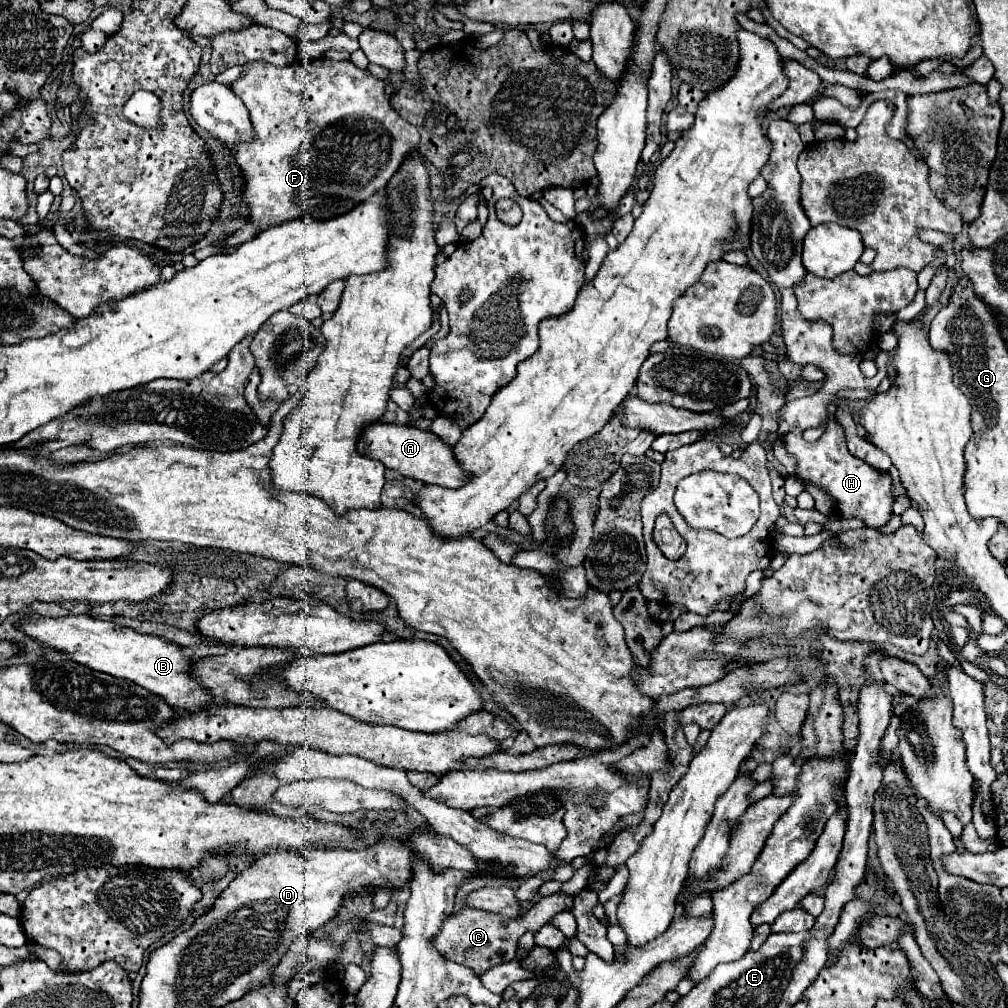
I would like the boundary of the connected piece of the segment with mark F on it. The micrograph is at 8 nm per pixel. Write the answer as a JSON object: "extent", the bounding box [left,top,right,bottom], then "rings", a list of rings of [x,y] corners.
{"extent":[230,58,420,226],"rings":[[[316,58],[316,60],[302,60],[302,62],[296,62],[296,64],[290,64],[290,66],[272,66],[272,64],[254,62],[248,68],[248,72],[244,74],[244,78],[236,80],[234,86],[230,86],[230,88],[246,104],[246,108],[250,112],[252,126],[254,126],[252,140],[236,144],[236,162],[242,168],[242,174],[244,174],[244,180],[246,180],[244,200],[250,206],[250,218],[254,222],[258,222],[260,226],[274,226],[274,224],[280,224],[280,222],[286,222],[286,220],[292,220],[292,218],[298,218],[298,216],[332,218],[332,216],[338,216],[338,214],[344,214],[344,212],[352,210],[358,202],[368,200],[376,190],[384,188],[390,182],[390,178],[398,172],[402,162],[420,144],[418,128],[412,126],[410,122],[406,122],[398,112],[394,112],[390,108],[390,102],[384,96],[384,82],[378,80],[376,76],[372,76],[368,70],[360,70],[350,60],[336,62],[336,60],[328,60],[328,58]]]}

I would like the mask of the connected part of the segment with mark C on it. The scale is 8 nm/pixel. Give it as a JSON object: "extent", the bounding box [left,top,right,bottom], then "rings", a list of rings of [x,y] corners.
{"extent":[432,892,572,976],"rings":[[[560,892],[542,898],[540,902],[536,902],[530,908],[530,912],[526,912],[524,916],[516,916],[516,918],[506,918],[506,916],[500,916],[494,912],[482,912],[482,910],[474,910],[474,908],[462,908],[460,912],[456,912],[444,920],[442,930],[436,934],[436,938],[432,938],[432,946],[446,960],[468,966],[474,970],[474,974],[482,976],[488,968],[502,964],[502,962],[510,962],[516,956],[518,938],[524,932],[540,930],[544,924],[550,922],[550,918],[554,914],[558,914],[560,910],[570,910],[570,908],[572,908],[572,898],[566,898]]]}

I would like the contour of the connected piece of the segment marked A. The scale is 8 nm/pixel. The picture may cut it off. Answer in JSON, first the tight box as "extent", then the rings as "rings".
{"extent":[358,422,470,488],"rings":[[[384,422],[368,426],[360,436],[358,452],[366,454],[368,458],[376,458],[384,462],[386,468],[396,470],[404,478],[420,480],[424,484],[460,488],[470,480],[470,476],[458,464],[454,456],[454,448],[442,442],[442,438],[438,438],[434,432],[416,428],[416,426],[396,426],[396,424],[384,424]]]}

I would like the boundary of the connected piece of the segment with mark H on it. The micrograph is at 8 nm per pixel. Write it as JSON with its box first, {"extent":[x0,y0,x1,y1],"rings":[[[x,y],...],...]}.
{"extent":[782,420,896,528],"rings":[[[834,420],[828,422],[826,432],[816,442],[806,442],[802,434],[804,430],[792,430],[782,438],[786,450],[796,458],[796,478],[824,488],[836,500],[834,512],[840,520],[858,518],[870,528],[886,526],[892,518],[892,504],[896,500],[890,474],[878,472],[864,460],[852,456],[846,448],[844,430]]]}

